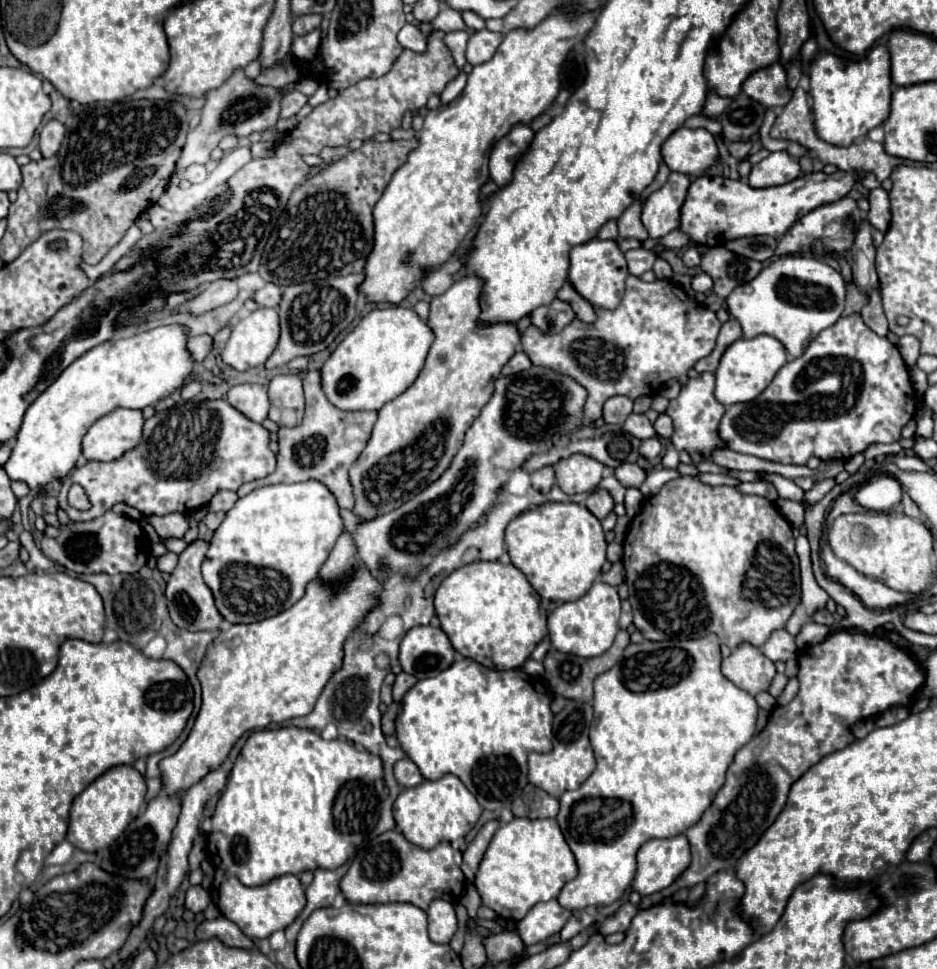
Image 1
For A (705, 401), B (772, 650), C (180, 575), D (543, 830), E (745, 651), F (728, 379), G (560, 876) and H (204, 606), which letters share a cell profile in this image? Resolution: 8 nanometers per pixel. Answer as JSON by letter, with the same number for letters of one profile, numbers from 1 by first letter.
{"A":1,"B":2,"C":3,"D":4,"E":5,"F":6,"G":4,"H":3}

